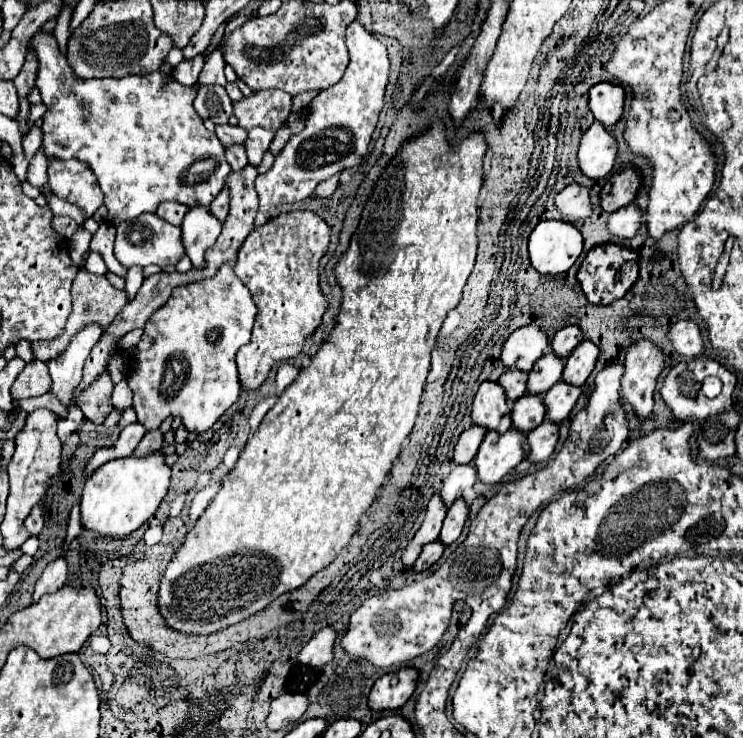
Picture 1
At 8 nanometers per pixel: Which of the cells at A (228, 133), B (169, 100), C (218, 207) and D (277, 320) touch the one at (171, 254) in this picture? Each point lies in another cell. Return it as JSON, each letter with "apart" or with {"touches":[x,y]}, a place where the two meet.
{"A":"apart","B":{"touches":[135,218]},"C":"apart","D":"apart"}

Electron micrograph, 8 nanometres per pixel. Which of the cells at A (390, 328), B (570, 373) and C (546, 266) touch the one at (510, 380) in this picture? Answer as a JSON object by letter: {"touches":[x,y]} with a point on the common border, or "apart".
{"A":"apart","B":"apart","C":"apart"}

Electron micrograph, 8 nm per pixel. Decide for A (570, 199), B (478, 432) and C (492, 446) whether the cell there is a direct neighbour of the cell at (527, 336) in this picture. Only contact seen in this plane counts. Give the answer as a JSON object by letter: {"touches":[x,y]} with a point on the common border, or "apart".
{"A":"apart","B":"apart","C":"apart"}

